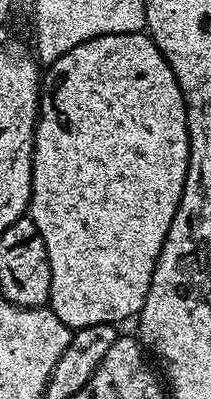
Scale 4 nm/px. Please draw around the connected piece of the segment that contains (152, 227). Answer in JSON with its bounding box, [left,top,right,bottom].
[28,31,188,329]

